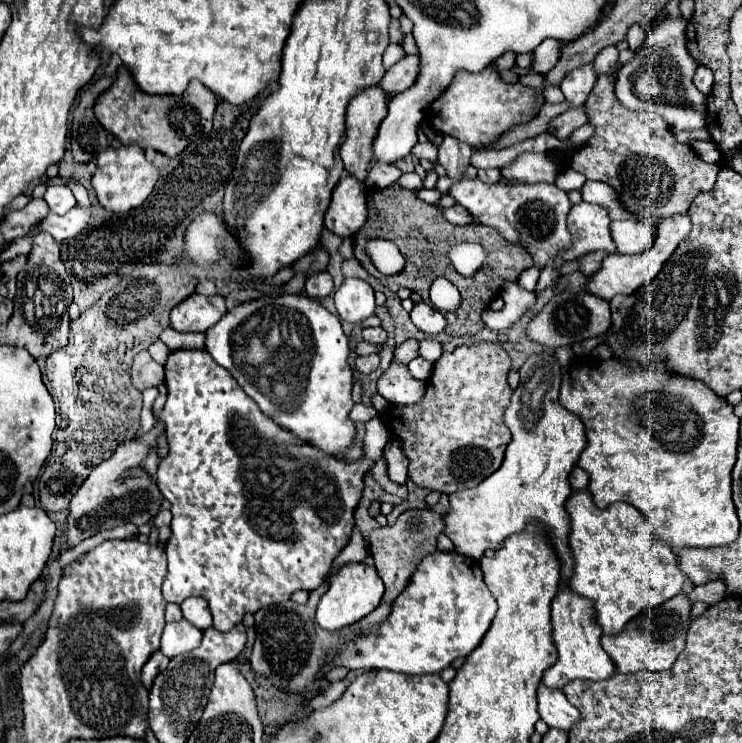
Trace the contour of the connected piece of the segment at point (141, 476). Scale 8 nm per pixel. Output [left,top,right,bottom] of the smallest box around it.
[66,422,164,546]

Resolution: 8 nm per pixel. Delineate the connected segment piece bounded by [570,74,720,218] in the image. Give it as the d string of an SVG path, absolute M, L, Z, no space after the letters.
M606 74L598 76L584 108L586 108L586 114L590 118L590 124L594 124L594 128L596 128L596 134L580 150L576 150L572 154L570 166L590 180L600 180L600 182L606 182L612 188L616 188L622 202L628 200L626 208L630 212L640 214L644 218L652 218L652 216L668 218L674 214L686 214L692 200L700 192L708 192L714 186L716 176L720 172L720 166L700 160L690 144L680 144L674 138L668 124L660 116L656 116L654 112L630 112L624 106L620 106L620 102L614 96L612 76L606 76Z

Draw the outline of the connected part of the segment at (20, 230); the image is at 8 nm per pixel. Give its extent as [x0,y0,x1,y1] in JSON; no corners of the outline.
[2,200,48,242]

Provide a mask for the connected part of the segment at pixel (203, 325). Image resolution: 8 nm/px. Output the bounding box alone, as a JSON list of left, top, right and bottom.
[170,294,226,332]

